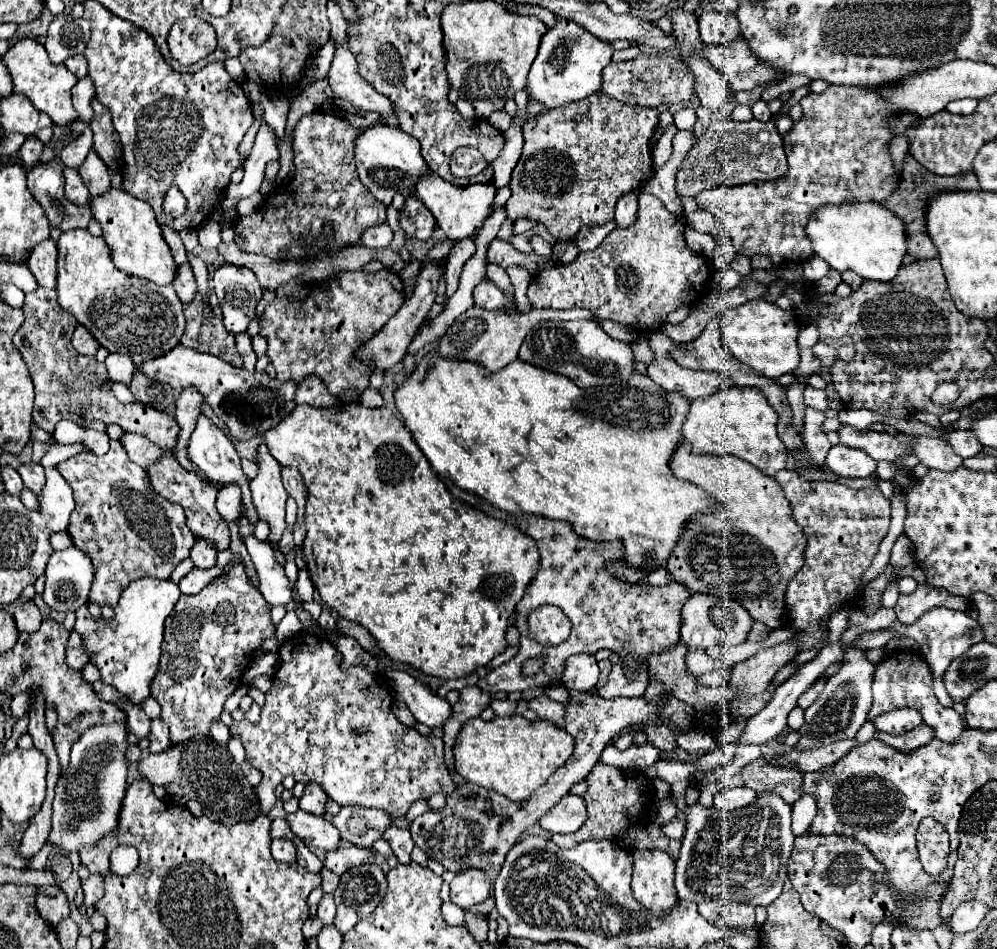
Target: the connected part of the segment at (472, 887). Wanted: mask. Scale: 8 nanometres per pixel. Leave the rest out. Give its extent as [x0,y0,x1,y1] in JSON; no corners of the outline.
[450,869,492,911]

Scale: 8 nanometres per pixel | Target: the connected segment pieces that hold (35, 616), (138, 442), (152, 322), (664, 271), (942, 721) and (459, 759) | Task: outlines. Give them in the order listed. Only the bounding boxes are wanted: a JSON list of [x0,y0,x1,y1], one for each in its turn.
[[14,601,42,633],[120,433,164,467],[58,229,184,363],[528,193,708,333],[868,651,964,743],[454,715,574,801]]

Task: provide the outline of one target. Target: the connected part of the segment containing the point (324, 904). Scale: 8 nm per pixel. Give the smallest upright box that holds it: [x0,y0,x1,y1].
[318,893,336,925]

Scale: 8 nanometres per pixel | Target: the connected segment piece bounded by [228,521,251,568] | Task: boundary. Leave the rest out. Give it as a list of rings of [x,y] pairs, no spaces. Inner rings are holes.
[[[234,521],[234,523],[230,523],[230,525],[228,525],[228,529],[230,529],[229,550],[233,554],[236,554],[244,559],[245,568],[250,567],[251,557],[247,551],[245,543],[240,541],[240,537],[238,537],[238,527],[236,527],[236,521]]]

